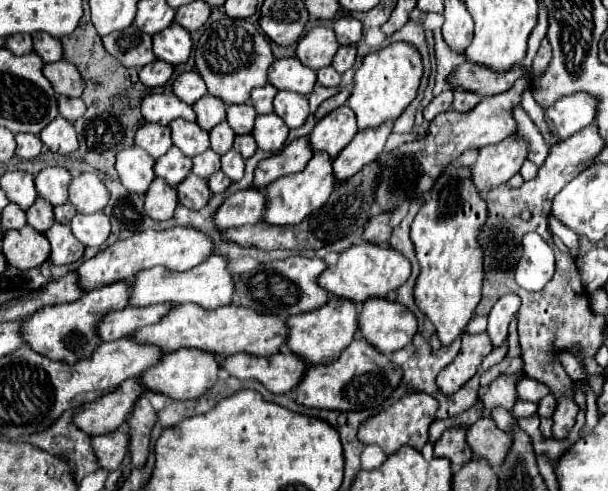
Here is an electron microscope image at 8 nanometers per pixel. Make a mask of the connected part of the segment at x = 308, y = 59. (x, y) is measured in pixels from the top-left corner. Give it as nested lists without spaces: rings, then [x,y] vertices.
[[[317,26],[311,32],[307,32],[303,40],[299,40],[297,58],[305,66],[319,70],[331,66],[331,60],[337,50],[339,50],[339,42],[335,38],[335,32],[331,28]]]

